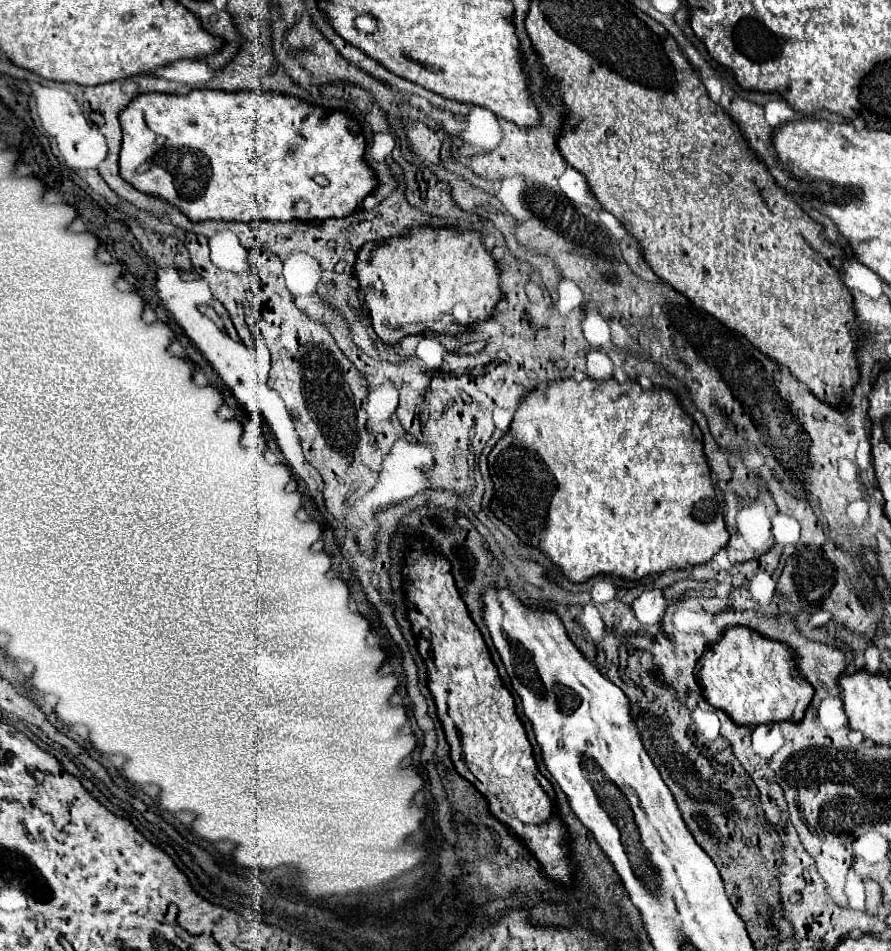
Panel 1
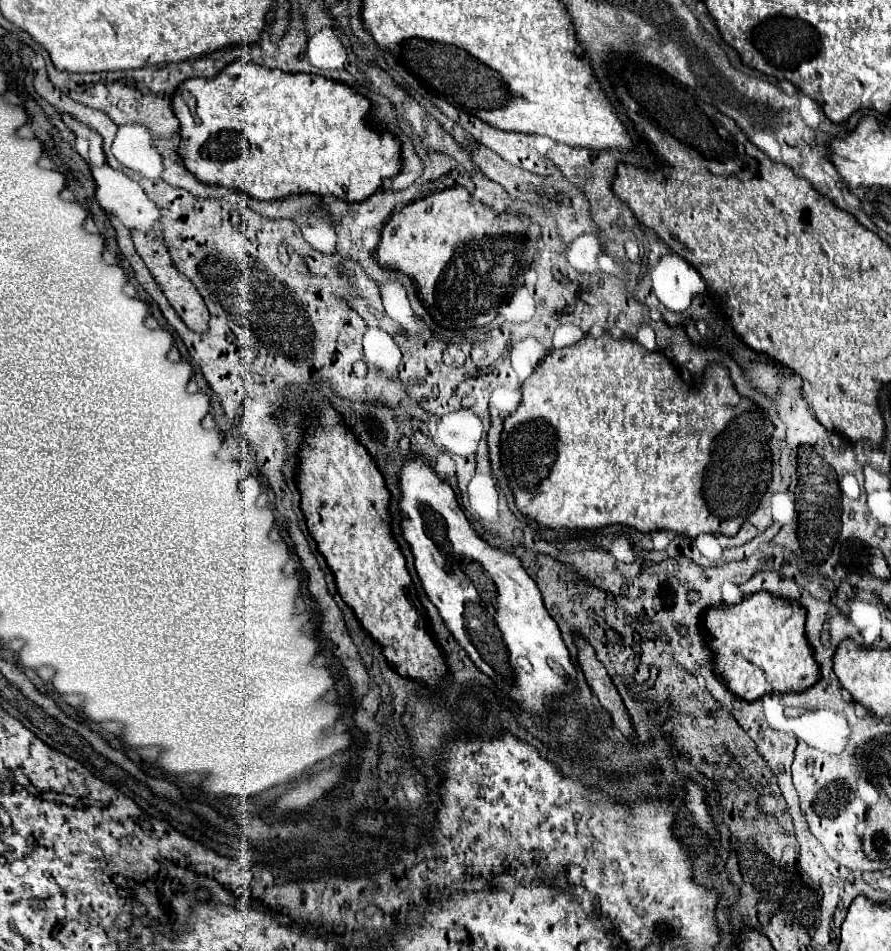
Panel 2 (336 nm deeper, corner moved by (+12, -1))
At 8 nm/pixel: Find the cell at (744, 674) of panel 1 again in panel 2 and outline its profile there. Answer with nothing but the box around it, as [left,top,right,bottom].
[703,592,819,702]

